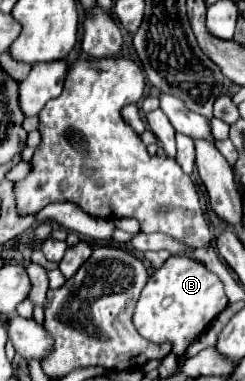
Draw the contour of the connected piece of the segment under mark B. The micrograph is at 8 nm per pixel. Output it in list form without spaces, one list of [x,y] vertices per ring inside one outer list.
[[[172,255],[160,269],[156,269],[134,311],[134,325],[142,337],[154,343],[172,343],[172,353],[182,357],[188,345],[212,323],[212,319],[228,305],[224,283],[210,273],[204,263],[186,255]]]

